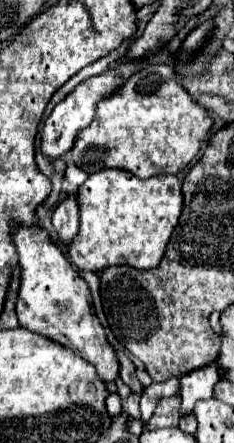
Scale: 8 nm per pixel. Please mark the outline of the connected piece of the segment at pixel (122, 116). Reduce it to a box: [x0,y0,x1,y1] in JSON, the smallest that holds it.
[70,64,212,180]

